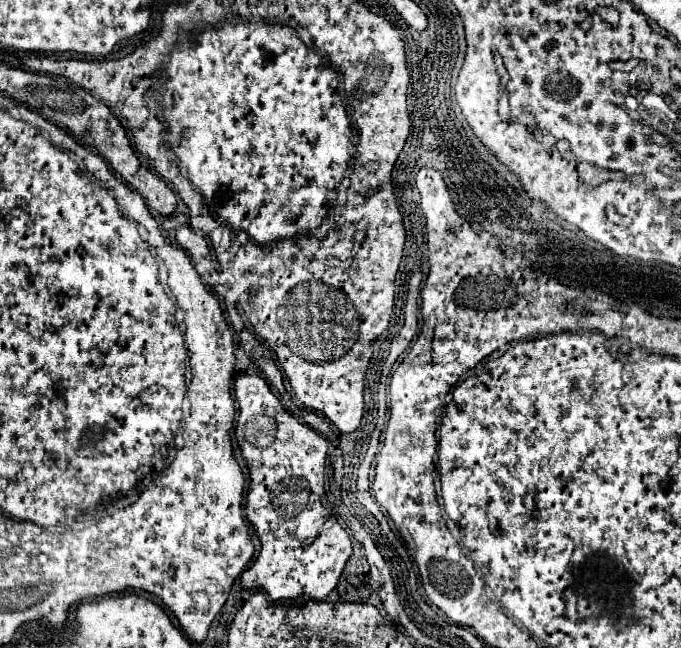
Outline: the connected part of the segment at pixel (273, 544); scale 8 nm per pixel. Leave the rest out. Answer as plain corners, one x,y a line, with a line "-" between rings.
257,375
239,377
235,381
235,395
239,401
235,439
241,447
251,477
245,513
261,541
259,557
255,559
255,565
251,565
251,569
241,575
241,585
245,589
261,585
273,601
297,599
299,595
309,595
311,599
321,601
335,589
339,575
351,555
351,539
331,515
331,505
325,495
325,457
329,441
309,425
293,419
271,393
267,381

